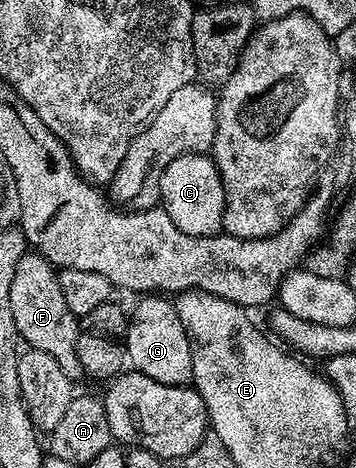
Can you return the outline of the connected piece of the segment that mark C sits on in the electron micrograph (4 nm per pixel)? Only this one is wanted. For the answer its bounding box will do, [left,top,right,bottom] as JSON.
[158,152,227,236]

